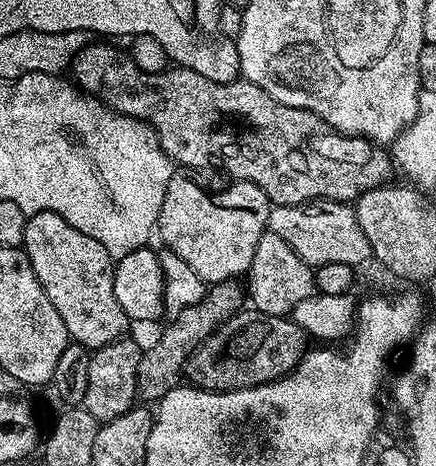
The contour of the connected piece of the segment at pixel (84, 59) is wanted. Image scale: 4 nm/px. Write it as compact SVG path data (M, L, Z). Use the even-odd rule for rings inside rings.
M90 43L75 55L71 66L71 77L77 88L82 93L87 93L91 97L100 99L107 108L113 110L115 113L122 113L125 117L138 117L140 121L146 121L148 125L152 125L154 131L157 132L161 150L169 156L170 161L176 163L178 166L186 165L186 167L181 166L186 170L209 169L214 165L215 168L222 169L225 173L230 173L230 178L233 181L250 181L251 183L255 183L255 187L259 187L269 196L270 202L273 205L301 205L304 201L320 200L353 203L367 191L378 189L379 186L386 184L392 178L389 176L392 175L393 169L395 170L395 162L382 146L369 141L366 137L351 137L347 133L339 133L335 129L330 129L328 123L323 119L319 119L319 115L315 115L306 109L287 107L275 99L271 99L271 95L267 95L259 87L255 87L255 83L244 79L228 81L227 83L215 83L211 79L203 79L203 75L199 75L195 71L180 67L170 67L164 69L162 73L148 73L135 64L133 58L129 56L124 48L116 49L113 46L116 44L113 43L101 44L105 45Z

